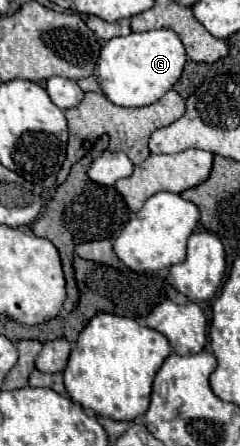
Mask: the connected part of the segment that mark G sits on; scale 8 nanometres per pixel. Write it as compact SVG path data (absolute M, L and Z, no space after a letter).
M157 29L129 33L127 37L113 37L101 47L97 61L97 83L113 105L147 107L159 101L173 87L173 83L181 77L185 61L185 47L175 31Z

